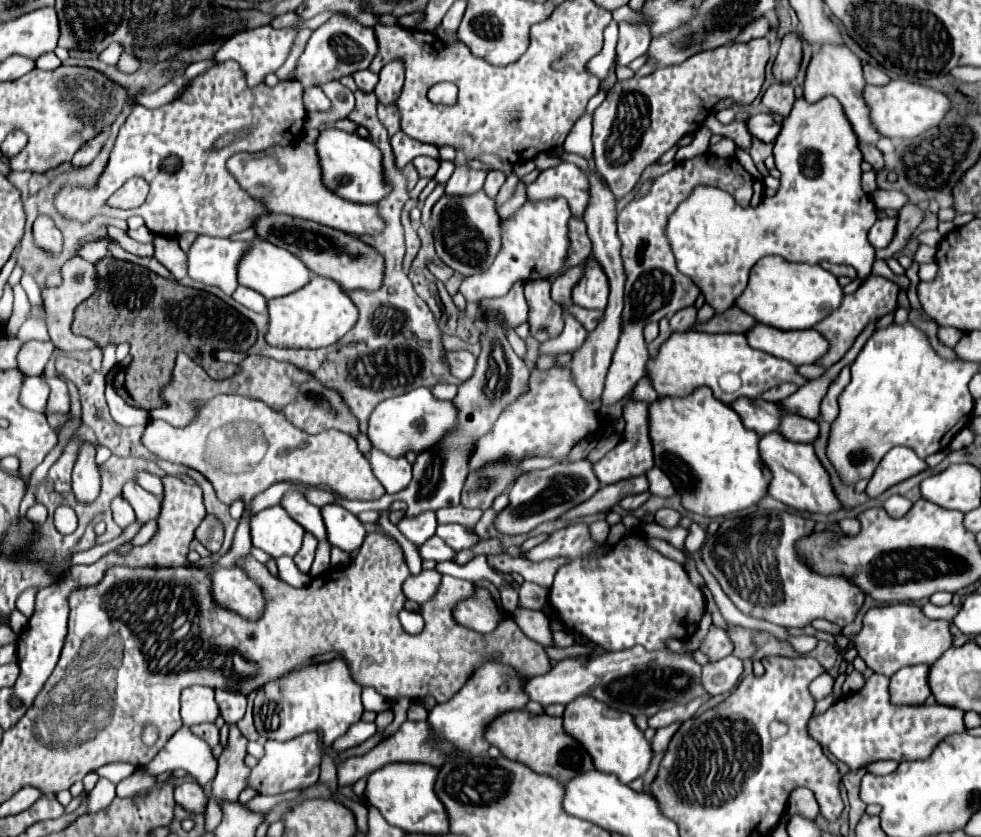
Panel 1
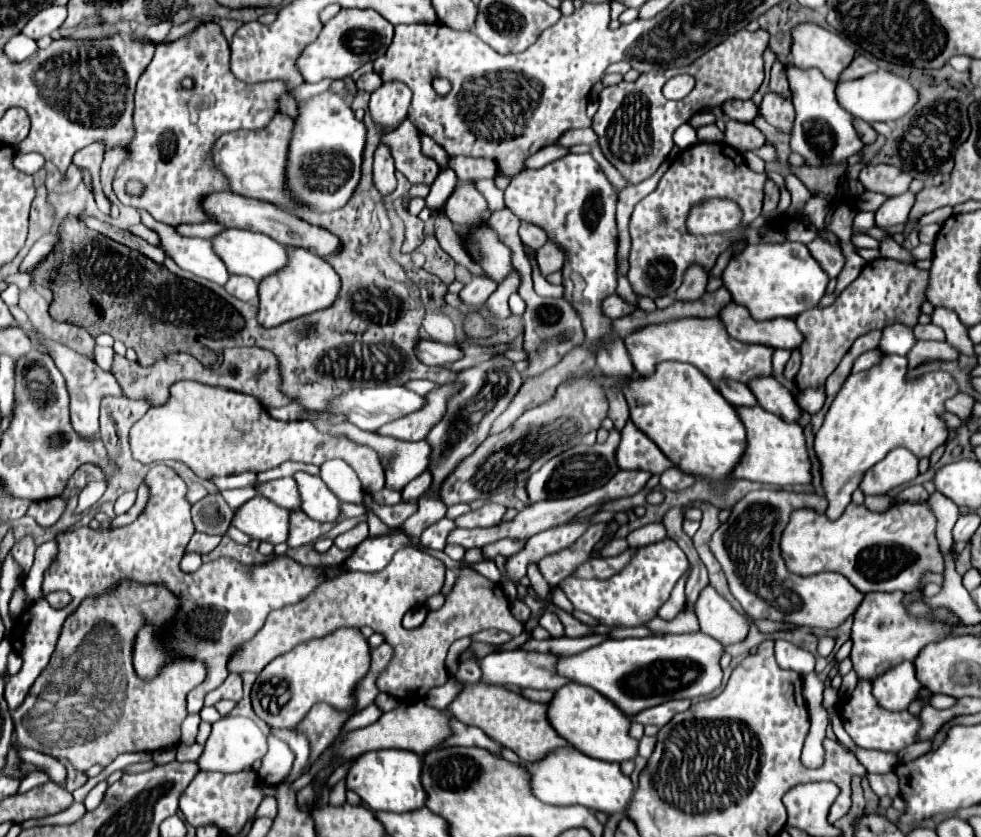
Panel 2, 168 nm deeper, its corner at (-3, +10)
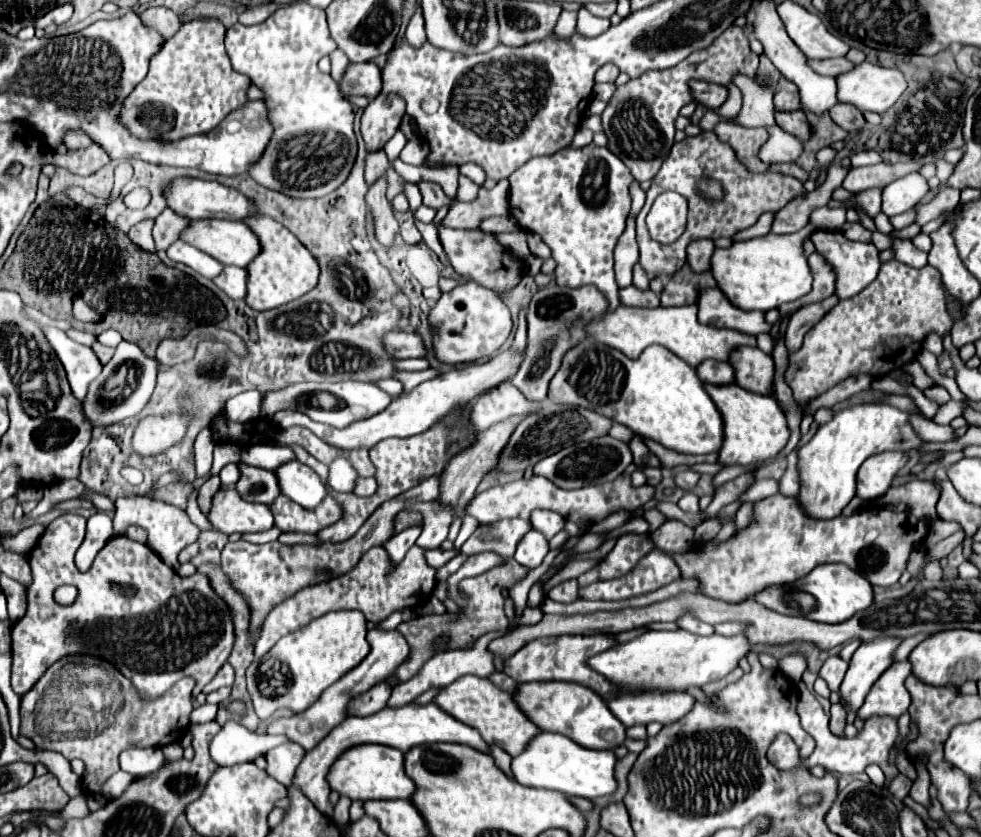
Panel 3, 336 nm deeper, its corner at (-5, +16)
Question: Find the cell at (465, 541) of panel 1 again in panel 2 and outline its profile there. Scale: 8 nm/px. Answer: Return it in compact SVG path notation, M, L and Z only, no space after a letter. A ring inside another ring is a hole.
M488 502L478 510L470 510L468 514L456 518L458 528L486 528L486 526L496 526L502 522L506 514L506 506Z

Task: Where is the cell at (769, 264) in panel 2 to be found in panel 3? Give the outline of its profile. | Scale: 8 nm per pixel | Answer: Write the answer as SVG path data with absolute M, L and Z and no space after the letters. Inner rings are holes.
M808 222L794 234L778 236L770 232L746 242L734 242L726 250L716 250L710 262L710 270L718 282L718 288L742 310L768 312L772 308L780 308L782 304L796 302L812 290L812 272L802 242L815 230L815 226Z

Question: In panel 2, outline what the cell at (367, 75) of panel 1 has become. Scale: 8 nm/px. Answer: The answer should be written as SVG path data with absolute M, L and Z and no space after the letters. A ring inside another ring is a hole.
M370 72L370 74L362 74L358 80L356 80L356 86L358 90L364 90L364 92L374 92L378 86L382 86L382 80L376 72Z

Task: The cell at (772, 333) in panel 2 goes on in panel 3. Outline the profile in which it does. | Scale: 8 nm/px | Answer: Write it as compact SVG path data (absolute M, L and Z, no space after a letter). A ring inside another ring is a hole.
M718 288L700 292L698 308L700 308L698 320L714 328L730 328L752 336L770 332L770 328L774 328L774 324L766 322L764 312L746 312L736 308Z

